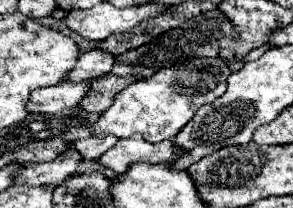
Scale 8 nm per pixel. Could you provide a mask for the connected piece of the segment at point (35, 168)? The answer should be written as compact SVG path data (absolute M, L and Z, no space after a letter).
M70 148L64 150L56 160L42 162L42 164L28 164L24 172L20 172L20 182L18 184L28 184L28 186L40 186L40 184L62 184L68 180L80 166L84 158L80 156L78 150Z

